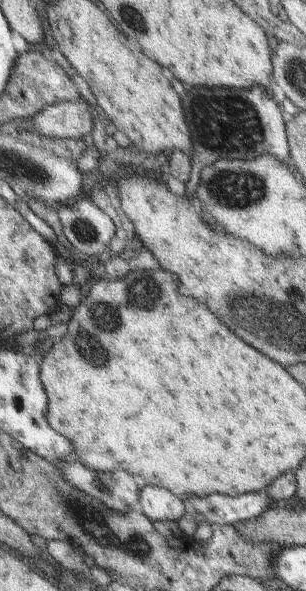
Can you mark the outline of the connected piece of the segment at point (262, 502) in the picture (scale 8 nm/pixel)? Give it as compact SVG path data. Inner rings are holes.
M265 490L233 498L213 494L210 498L191 496L187 500L211 525L235 524L260 517L274 505L274 498Z

